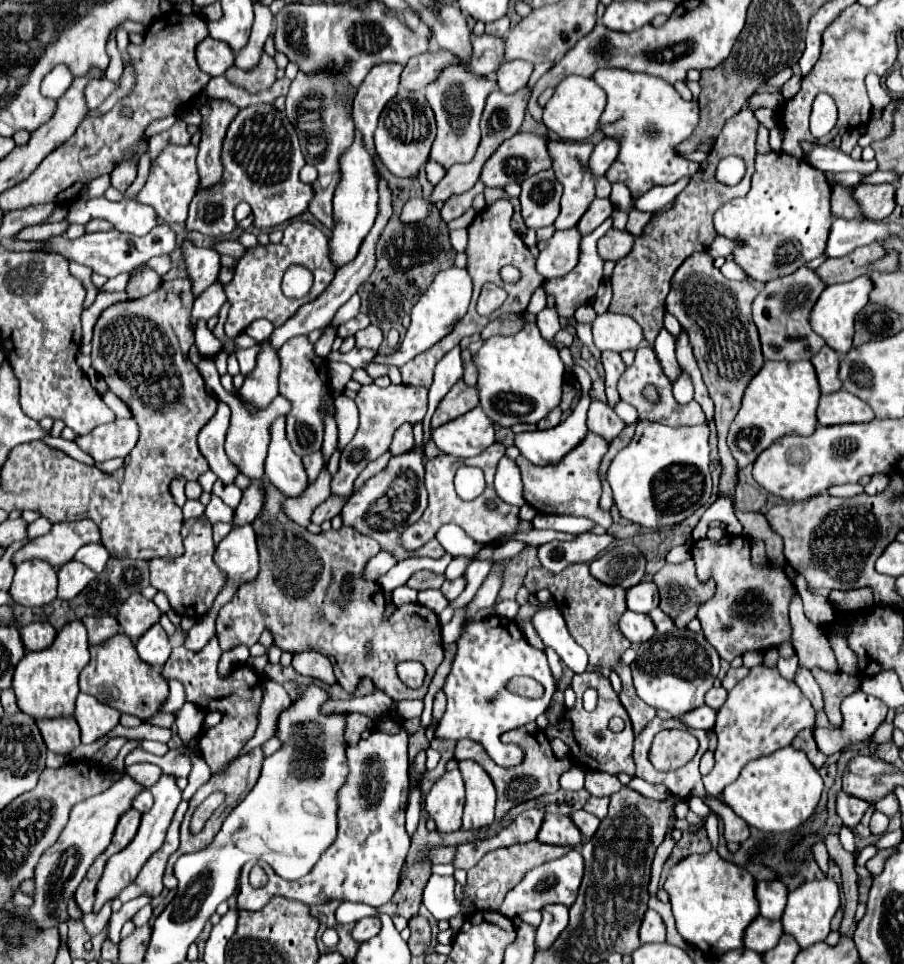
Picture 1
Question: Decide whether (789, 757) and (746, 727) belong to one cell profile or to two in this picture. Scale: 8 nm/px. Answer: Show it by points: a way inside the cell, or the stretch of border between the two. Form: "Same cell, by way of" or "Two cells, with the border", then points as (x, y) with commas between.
Two cells, with the border (722, 793), (728, 784), (736, 781), (740, 772), (746, 767), (746, 764), (758, 758), (770, 756), (770, 754), (777, 752), (780, 748), (791, 745)

